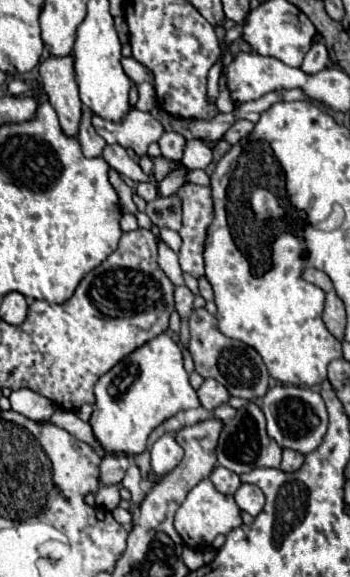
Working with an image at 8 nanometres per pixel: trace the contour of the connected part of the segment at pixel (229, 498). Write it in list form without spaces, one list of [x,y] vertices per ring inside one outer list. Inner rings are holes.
[[[209,479],[199,481],[185,497],[185,501],[181,503],[181,507],[175,513],[175,529],[181,535],[181,539],[185,541],[187,547],[191,549],[207,549],[213,539],[223,533],[227,535],[231,529],[241,525],[241,511],[233,499],[233,495],[223,495],[215,489],[215,485]]]

